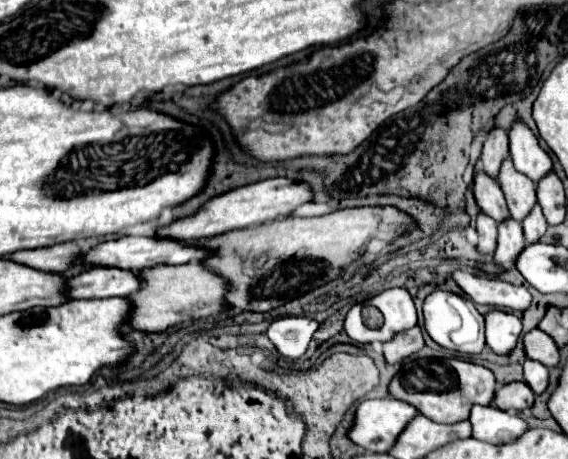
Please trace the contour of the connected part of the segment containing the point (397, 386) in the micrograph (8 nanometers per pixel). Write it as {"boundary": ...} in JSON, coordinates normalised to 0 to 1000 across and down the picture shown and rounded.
{"boundary":[[[731,780],[710,789],[706,810],[685,837],[688,863],[727,880],[745,906],[755,906],[773,924],[801,924],[826,911],[833,880],[864,885],[871,867],[871,819],[864,806],[843,793],[815,789],[805,780]]]}

